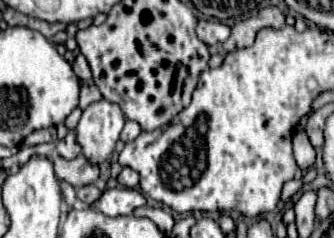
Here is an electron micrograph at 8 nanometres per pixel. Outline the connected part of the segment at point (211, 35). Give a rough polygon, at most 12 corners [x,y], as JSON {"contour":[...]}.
{"contour":[[200,21],[196,33],[202,43],[218,45],[230,35],[220,21]]}

